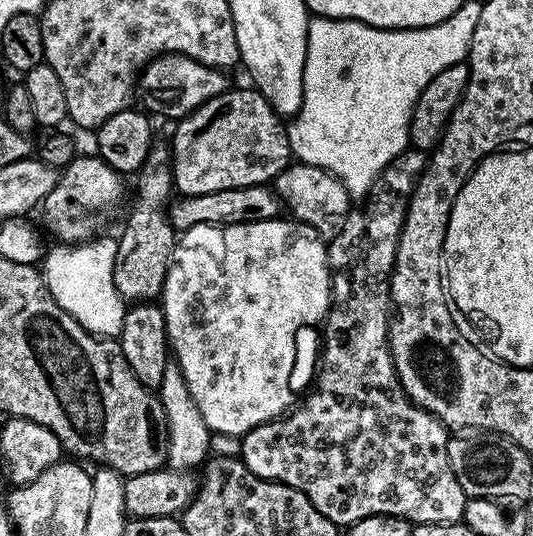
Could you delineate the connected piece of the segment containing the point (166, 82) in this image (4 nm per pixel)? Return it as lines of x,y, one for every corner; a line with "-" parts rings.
168,54
157,56
151,60
139,73
137,81
137,100
148,113
160,112
163,116
182,118
190,112
195,112
205,102
217,98
228,91
229,84
222,71
210,68
188,56

